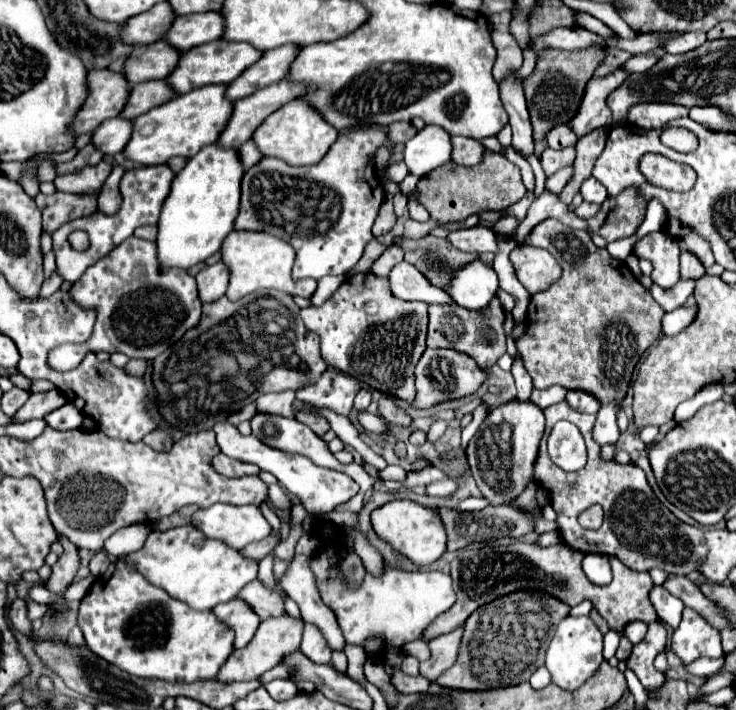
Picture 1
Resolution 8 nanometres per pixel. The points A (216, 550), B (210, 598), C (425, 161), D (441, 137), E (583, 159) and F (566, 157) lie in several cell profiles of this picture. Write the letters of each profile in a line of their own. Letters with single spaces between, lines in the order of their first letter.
A B
C D
E
F

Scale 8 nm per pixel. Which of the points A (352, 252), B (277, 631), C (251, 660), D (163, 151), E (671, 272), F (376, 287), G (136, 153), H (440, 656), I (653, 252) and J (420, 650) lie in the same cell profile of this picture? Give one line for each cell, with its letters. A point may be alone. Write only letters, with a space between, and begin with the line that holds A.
A
B C
D G
E I
F
H
J

